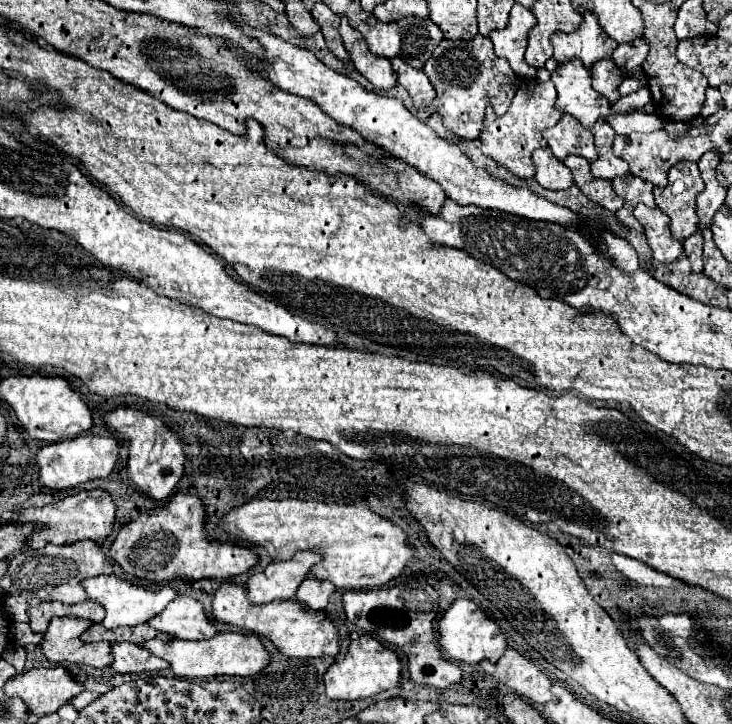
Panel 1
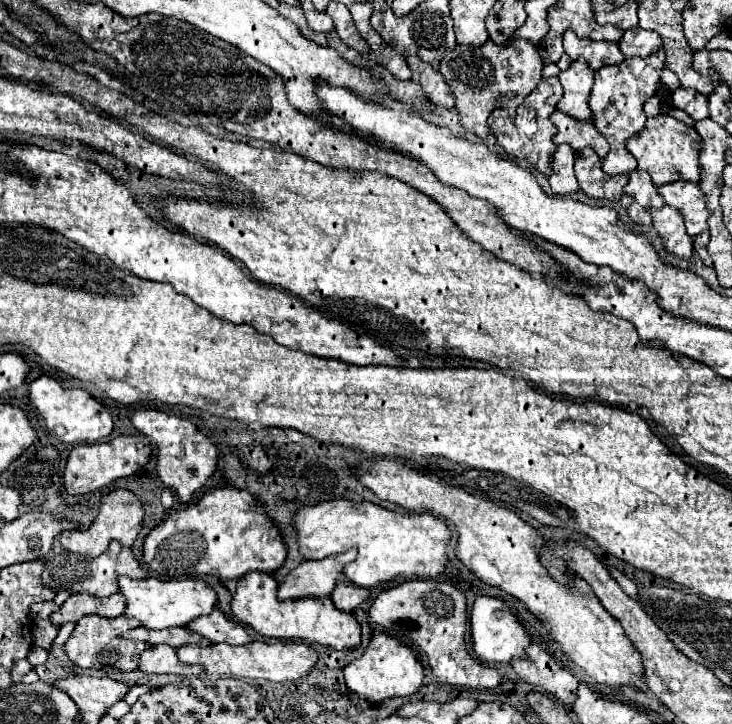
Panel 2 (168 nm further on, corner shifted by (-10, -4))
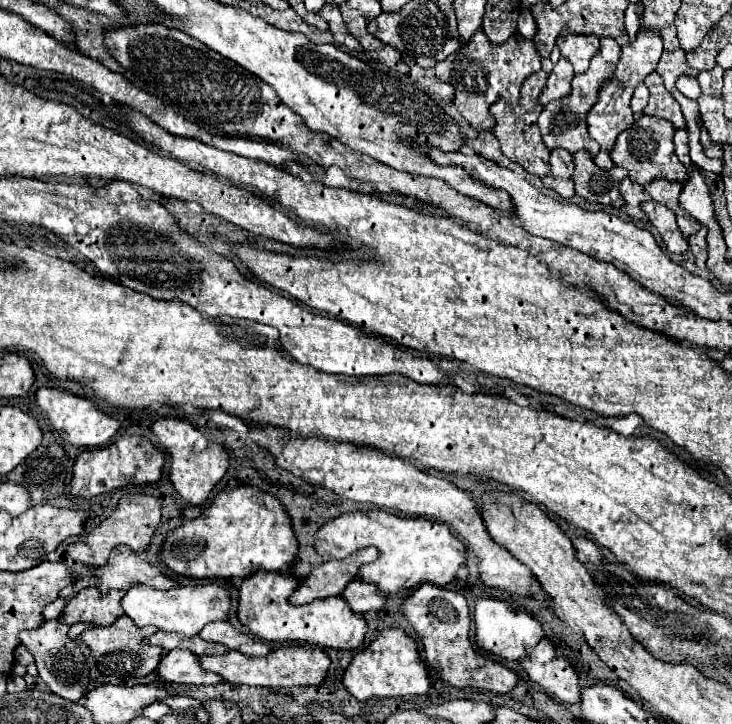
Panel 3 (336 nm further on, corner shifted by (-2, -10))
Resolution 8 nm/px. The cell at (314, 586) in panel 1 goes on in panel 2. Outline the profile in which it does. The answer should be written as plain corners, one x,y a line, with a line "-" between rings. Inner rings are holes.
341,579
339,585
333,589
331,599
333,603
343,609
343,611
353,611
357,605
361,605
363,601
367,601
371,595
369,589
365,587
357,587
353,585
349,579

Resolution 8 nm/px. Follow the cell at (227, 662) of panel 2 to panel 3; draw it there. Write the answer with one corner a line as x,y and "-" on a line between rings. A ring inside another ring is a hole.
289,645
279,647
265,657
247,657
239,651
227,651
223,655
201,655
201,667
217,673
223,681
235,685
255,685
255,687
305,687
305,685
321,685
325,673
329,669
329,657
323,649
315,645

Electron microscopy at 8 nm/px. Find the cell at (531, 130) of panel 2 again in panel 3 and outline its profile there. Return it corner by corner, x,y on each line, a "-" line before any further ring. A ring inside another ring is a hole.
537,71
535,75
529,75
523,81
523,85
521,85
521,99
519,99
519,105
515,109
507,107
505,103
503,105
495,103
491,107
491,115
495,119
493,133
495,133
495,137
501,143
503,155
507,159
519,163
527,173
537,175
537,177
545,177
547,171
549,171
549,149
543,145
539,127
537,127
537,117
543,111
543,107
539,103
539,95
541,95
545,83
547,83
547,73
545,71

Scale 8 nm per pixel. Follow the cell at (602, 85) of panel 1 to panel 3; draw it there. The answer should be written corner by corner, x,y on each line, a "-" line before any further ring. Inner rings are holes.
643,31
643,35
637,35
637,41
633,45
625,45
621,49
621,57
619,57
619,63
617,63
617,69
613,73
611,79
603,81
603,87
599,89
599,95
597,95
597,101
595,105
591,107
591,111
587,113
587,127
589,127
589,135
591,139
595,139
601,147
599,155
595,157
595,165
601,167
601,169
611,169
615,167
613,159
611,159
611,149
615,145
615,139
621,131
629,129
635,121
633,117
633,111
629,107
631,103
631,95
635,91
635,87
649,75
655,71
657,63
659,63
659,57
661,57
661,51
663,51
663,43
659,39
657,33
653,31

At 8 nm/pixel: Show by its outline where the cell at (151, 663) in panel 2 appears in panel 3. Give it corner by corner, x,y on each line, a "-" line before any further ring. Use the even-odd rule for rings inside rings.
171,649
169,653
163,653
157,665
157,675
165,681
173,681
173,683
219,683
221,677
205,671
199,661
197,655
193,655
187,649

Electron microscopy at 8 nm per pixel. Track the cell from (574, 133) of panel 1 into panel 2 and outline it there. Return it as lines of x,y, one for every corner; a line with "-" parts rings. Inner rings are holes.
553,111
551,113
551,121
555,123
555,127
559,129
555,135
555,143
569,143
573,145
575,151
581,151
583,147
593,147
595,153
603,159
609,153
609,143
605,141
605,137
593,127
593,121
579,121
575,117
569,117
565,113

